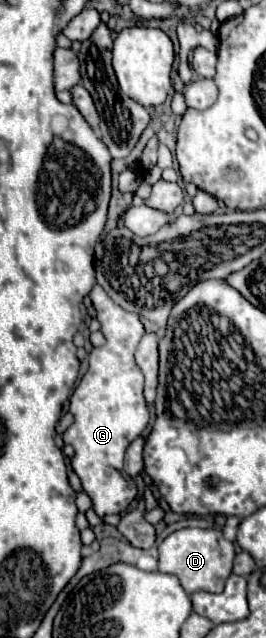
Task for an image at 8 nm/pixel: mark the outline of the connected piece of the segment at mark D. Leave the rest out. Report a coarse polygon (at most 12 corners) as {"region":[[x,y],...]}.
{"region":[[179,529],[159,545],[159,571],[183,589],[221,593],[233,543]]}

